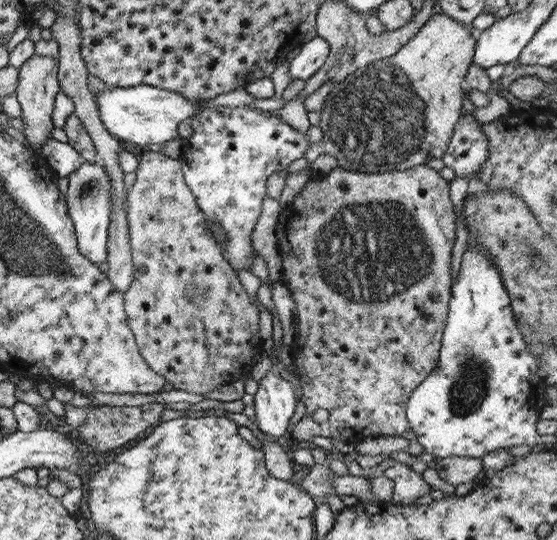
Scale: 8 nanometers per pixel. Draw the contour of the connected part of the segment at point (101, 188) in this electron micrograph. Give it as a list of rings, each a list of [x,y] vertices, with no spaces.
[[[83,161],[75,171],[68,173],[67,190],[63,193],[63,202],[70,217],[75,234],[76,249],[91,263],[106,260],[108,242],[108,223],[110,220],[110,183],[106,171],[98,162]]]

